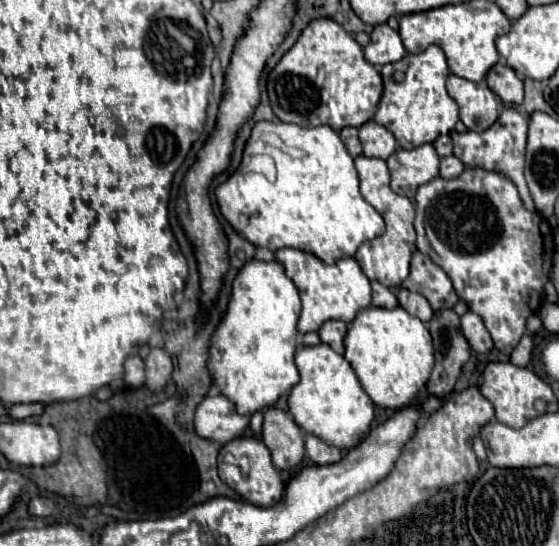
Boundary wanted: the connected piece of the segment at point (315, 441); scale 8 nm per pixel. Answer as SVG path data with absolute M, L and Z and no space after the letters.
M312 434L306 436L306 452L314 464L334 464L342 458L342 452L336 446Z

